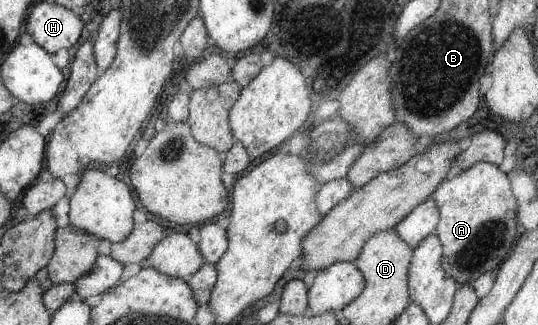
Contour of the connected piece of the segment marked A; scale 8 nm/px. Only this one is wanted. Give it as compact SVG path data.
M476 163L444 180L432 194L439 207L440 220L435 234L443 248L441 265L460 285L479 279L484 270L496 270L513 250L519 223L508 177L498 165Z

